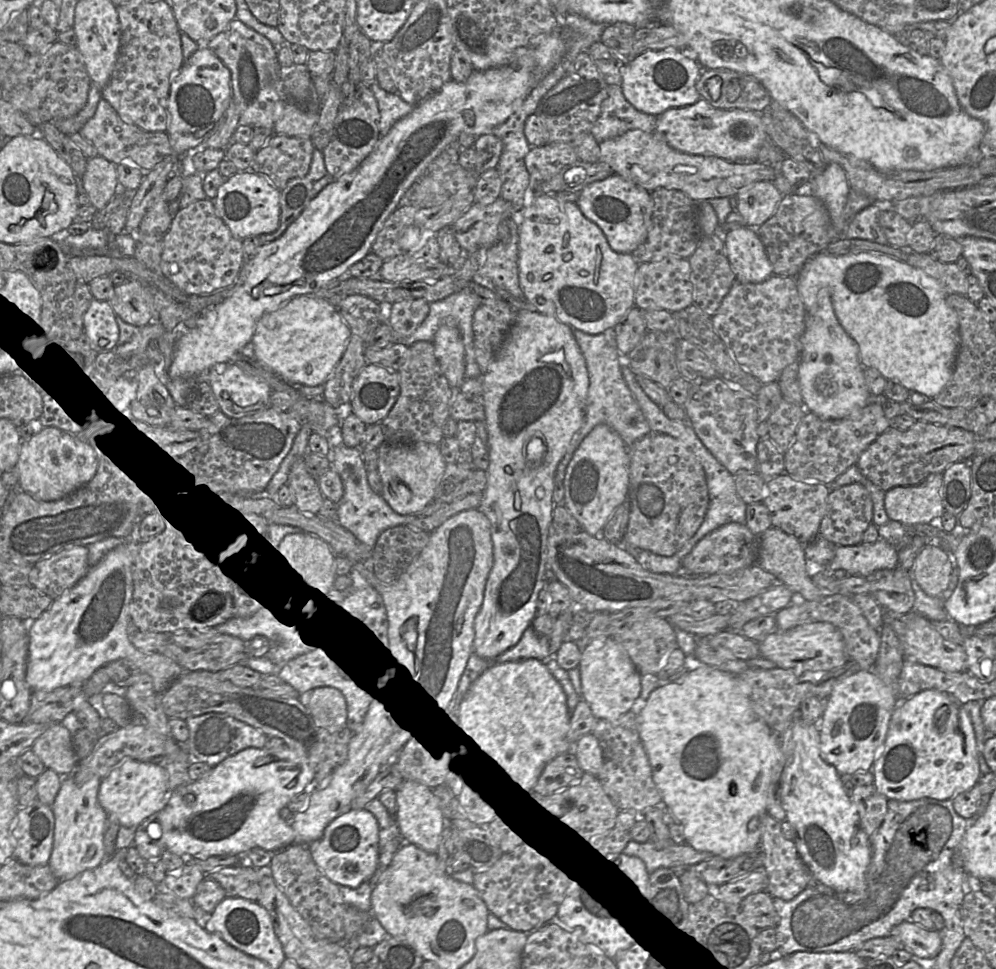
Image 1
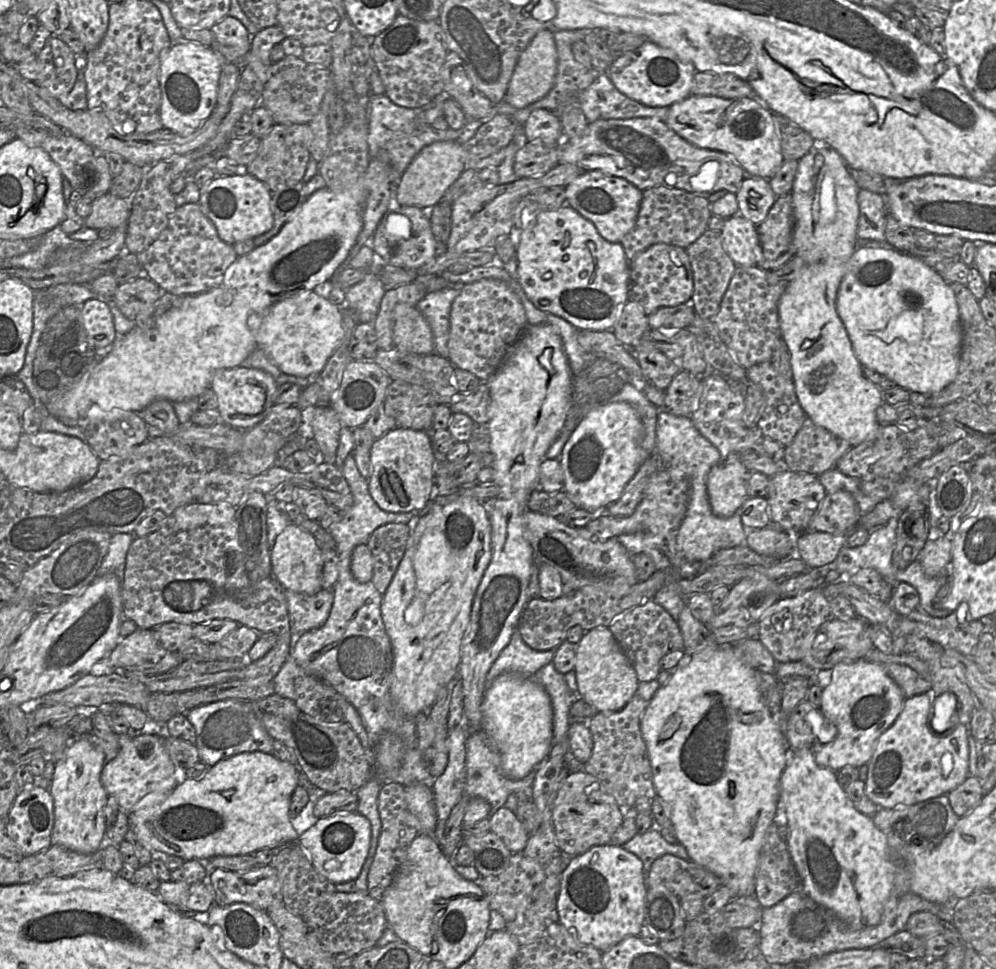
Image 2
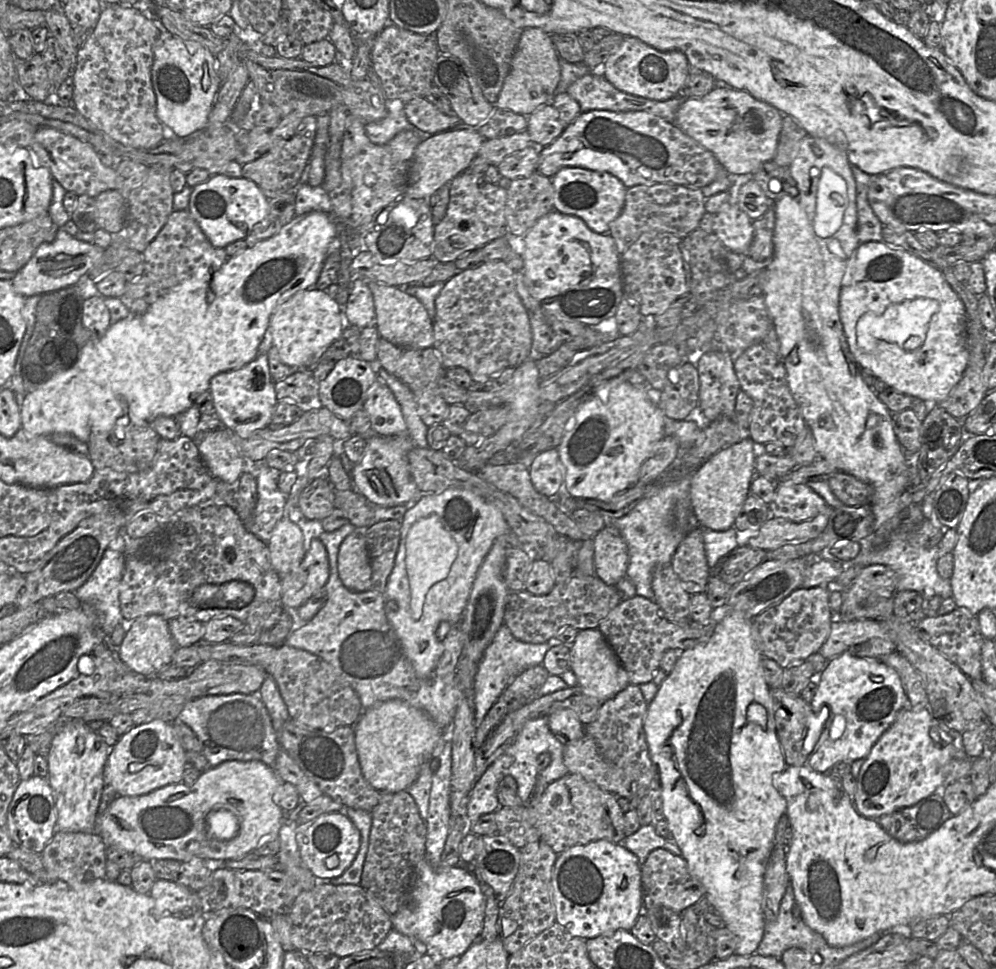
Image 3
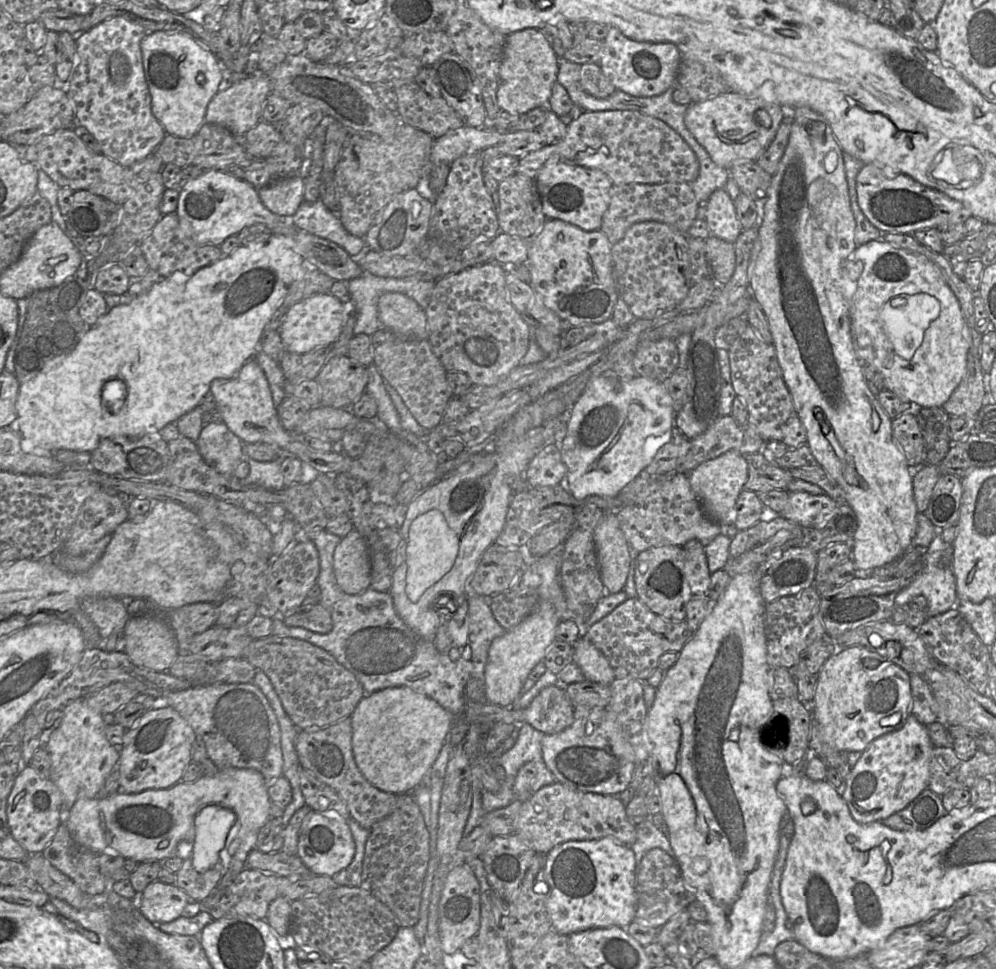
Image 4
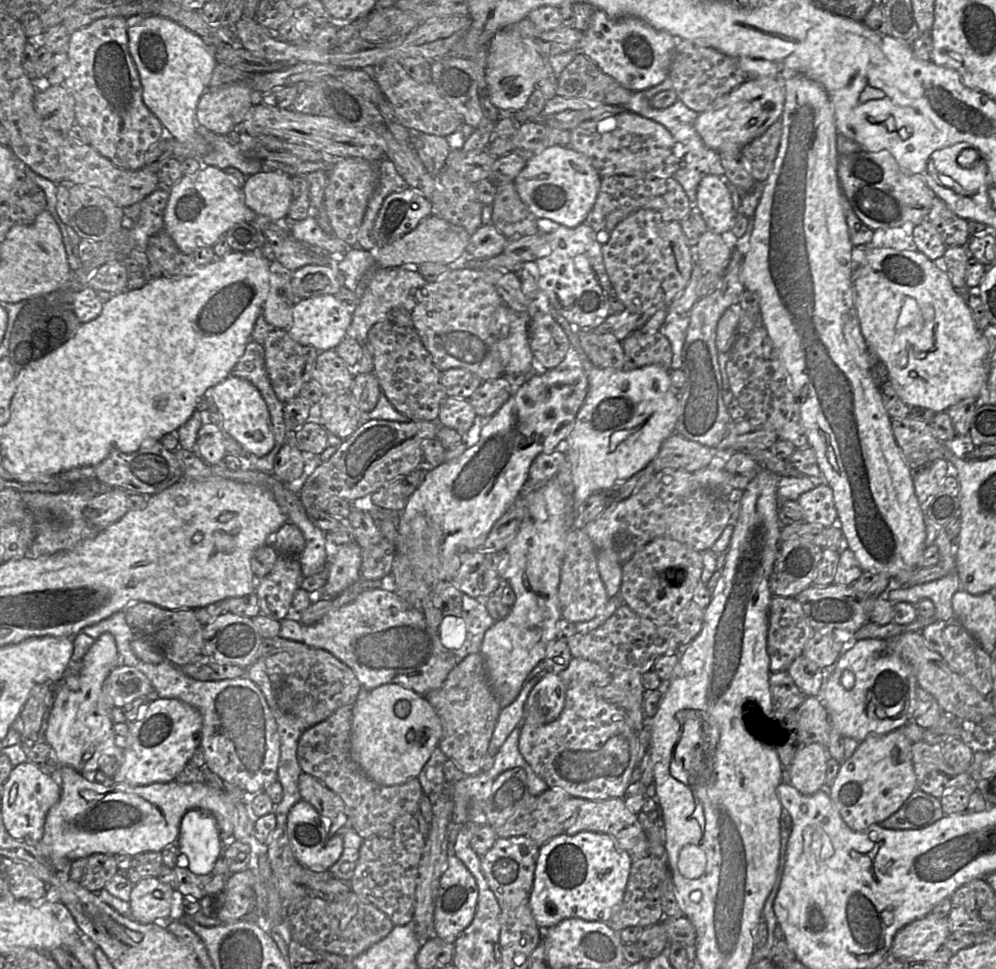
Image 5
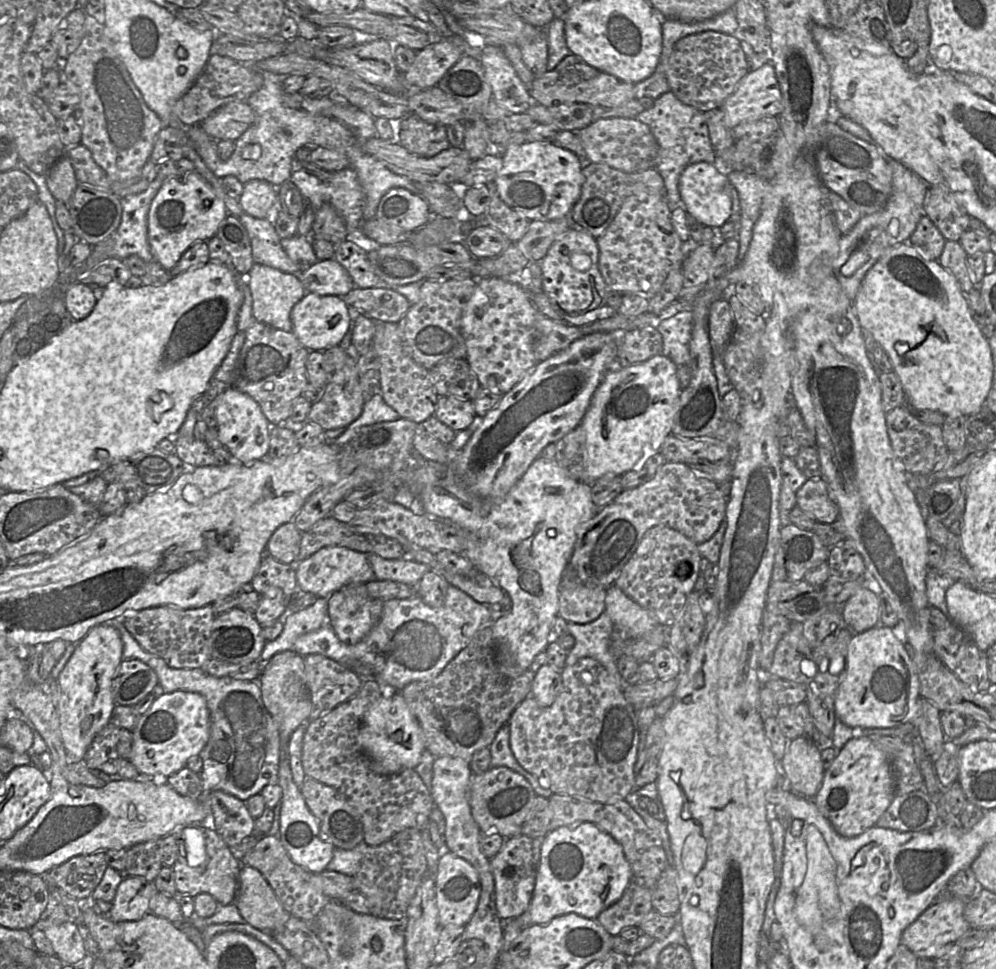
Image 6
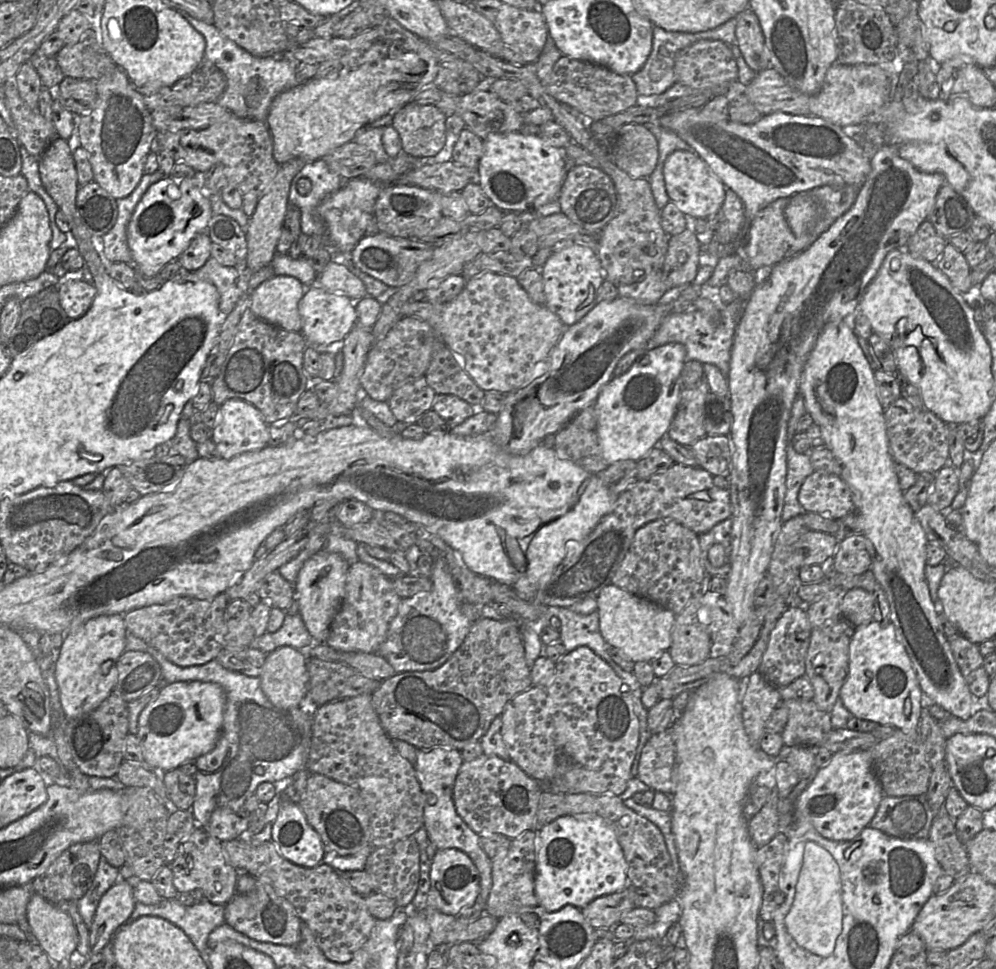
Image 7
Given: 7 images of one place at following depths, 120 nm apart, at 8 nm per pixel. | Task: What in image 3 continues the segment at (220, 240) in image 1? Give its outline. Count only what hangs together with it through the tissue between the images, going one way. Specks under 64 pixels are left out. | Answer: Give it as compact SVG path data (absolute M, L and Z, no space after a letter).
M188 209L173 210L167 222L143 252L145 274L162 290L169 290L186 280L211 283L213 274L228 259L223 248L214 247Z

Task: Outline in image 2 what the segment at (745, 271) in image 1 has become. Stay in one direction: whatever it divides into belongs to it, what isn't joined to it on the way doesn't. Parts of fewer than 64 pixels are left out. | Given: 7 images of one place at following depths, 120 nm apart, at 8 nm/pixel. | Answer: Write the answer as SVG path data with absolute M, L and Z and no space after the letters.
M736 214L725 219L721 230L722 244L737 266L758 266L761 244L756 225Z

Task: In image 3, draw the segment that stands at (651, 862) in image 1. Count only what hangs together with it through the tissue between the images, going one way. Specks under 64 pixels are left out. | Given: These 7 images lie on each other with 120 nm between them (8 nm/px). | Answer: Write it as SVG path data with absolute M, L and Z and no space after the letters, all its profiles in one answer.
M652 824L641 826L637 832L626 837L618 844L621 844L621 846L638 857L640 867L645 863L650 852L658 848L663 848L675 856L682 857L682 852L678 845L674 841L667 841L659 836Z

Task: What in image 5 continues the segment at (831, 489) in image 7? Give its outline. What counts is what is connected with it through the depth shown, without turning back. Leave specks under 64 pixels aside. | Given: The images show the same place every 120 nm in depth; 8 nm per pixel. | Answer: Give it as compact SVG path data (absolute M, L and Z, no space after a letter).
M819 483L813 489L802 493L796 502L801 507L803 521L824 527L837 524L833 492L826 483Z

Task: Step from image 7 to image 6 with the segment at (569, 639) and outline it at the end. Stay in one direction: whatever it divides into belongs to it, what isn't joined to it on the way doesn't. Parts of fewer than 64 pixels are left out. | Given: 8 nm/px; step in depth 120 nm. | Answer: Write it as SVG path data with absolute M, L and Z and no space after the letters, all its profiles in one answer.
M604 611L593 622L567 624L569 634L575 639L573 648L567 653L565 666L574 665L578 660L589 657L598 661L618 687L626 682L617 671L616 659L611 651L614 624Z

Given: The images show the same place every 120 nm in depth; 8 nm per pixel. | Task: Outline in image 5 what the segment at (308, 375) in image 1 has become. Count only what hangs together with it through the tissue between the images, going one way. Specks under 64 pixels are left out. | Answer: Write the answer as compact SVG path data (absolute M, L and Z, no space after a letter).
M320 295L300 300L293 308L293 322L288 329L291 338L303 346L310 346L322 352L335 350L344 339L352 321L353 310L349 310L335 295Z

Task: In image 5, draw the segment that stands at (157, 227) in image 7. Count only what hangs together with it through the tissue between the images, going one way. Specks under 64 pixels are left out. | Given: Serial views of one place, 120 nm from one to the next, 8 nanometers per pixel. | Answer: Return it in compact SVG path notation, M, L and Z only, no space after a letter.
M202 166L194 174L183 175L169 191L164 229L183 253L193 252L200 246L213 247L236 223L254 222L260 218L246 205L243 189L224 170L215 166Z

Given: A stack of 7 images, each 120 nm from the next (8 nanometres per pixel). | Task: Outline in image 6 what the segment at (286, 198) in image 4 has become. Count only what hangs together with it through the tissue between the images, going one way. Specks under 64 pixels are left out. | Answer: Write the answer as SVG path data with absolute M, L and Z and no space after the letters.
M252 179L244 184L237 201L245 213L263 219L278 202L277 188L268 181Z

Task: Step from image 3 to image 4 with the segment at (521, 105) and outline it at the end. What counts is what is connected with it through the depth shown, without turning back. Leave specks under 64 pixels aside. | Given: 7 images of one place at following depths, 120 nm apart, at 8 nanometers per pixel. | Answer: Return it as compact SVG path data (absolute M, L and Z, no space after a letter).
M525 28L521 30L514 31L513 33L510 33L509 35L506 36L505 39L505 45L504 45L504 50L503 50L503 57L502 57L502 62L501 62L501 67L500 67L500 72L499 72L499 87L497 90L497 101L499 104L499 107L501 110L505 110L514 114L523 114L527 111L530 111L536 107L548 107L548 102L551 97L552 93L552 85L556 82L556 76L557 76L557 71L558 71L558 62L559 59L564 59L564 58L558 58L541 33L541 31L538 28Z

